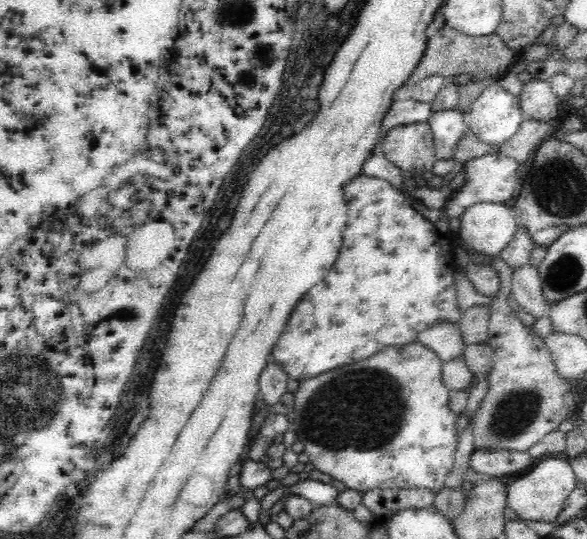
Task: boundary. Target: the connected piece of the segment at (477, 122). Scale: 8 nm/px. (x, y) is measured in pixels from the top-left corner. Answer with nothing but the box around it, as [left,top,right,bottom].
[466,83,523,146]

